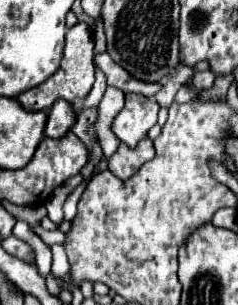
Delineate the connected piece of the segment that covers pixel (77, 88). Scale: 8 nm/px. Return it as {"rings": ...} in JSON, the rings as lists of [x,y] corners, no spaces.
{"rings":[[[85,22],[75,24],[73,28],[67,30],[65,36],[65,54],[61,60],[61,68],[43,84],[39,84],[37,88],[31,88],[29,92],[23,92],[21,96],[17,96],[17,100],[21,102],[21,106],[25,106],[27,110],[49,110],[53,106],[55,100],[67,100],[67,102],[77,102],[83,100],[95,80],[95,64],[93,64],[93,32]]]}

